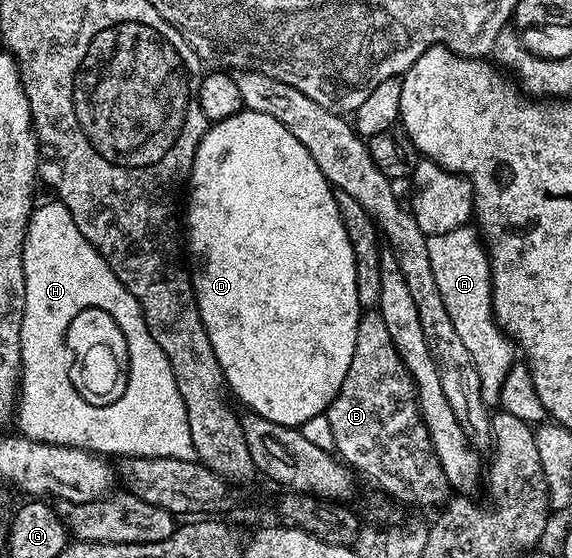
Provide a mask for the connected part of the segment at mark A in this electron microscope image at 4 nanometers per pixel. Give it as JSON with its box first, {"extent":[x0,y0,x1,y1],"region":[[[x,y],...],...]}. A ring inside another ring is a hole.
{"extent":[426,225,518,405],"region":[[[465,225],[458,229],[450,229],[450,233],[429,235],[426,250],[430,252],[430,265],[434,269],[434,281],[438,284],[438,293],[442,293],[442,302],[446,304],[446,313],[450,313],[458,338],[466,345],[470,357],[474,357],[474,365],[478,365],[478,381],[482,381],[482,401],[489,405],[500,402],[502,384],[506,381],[506,373],[510,373],[512,364],[517,362],[518,351],[513,340],[504,334],[496,315],[492,312],[492,266],[488,260],[487,246],[477,228]]]}

